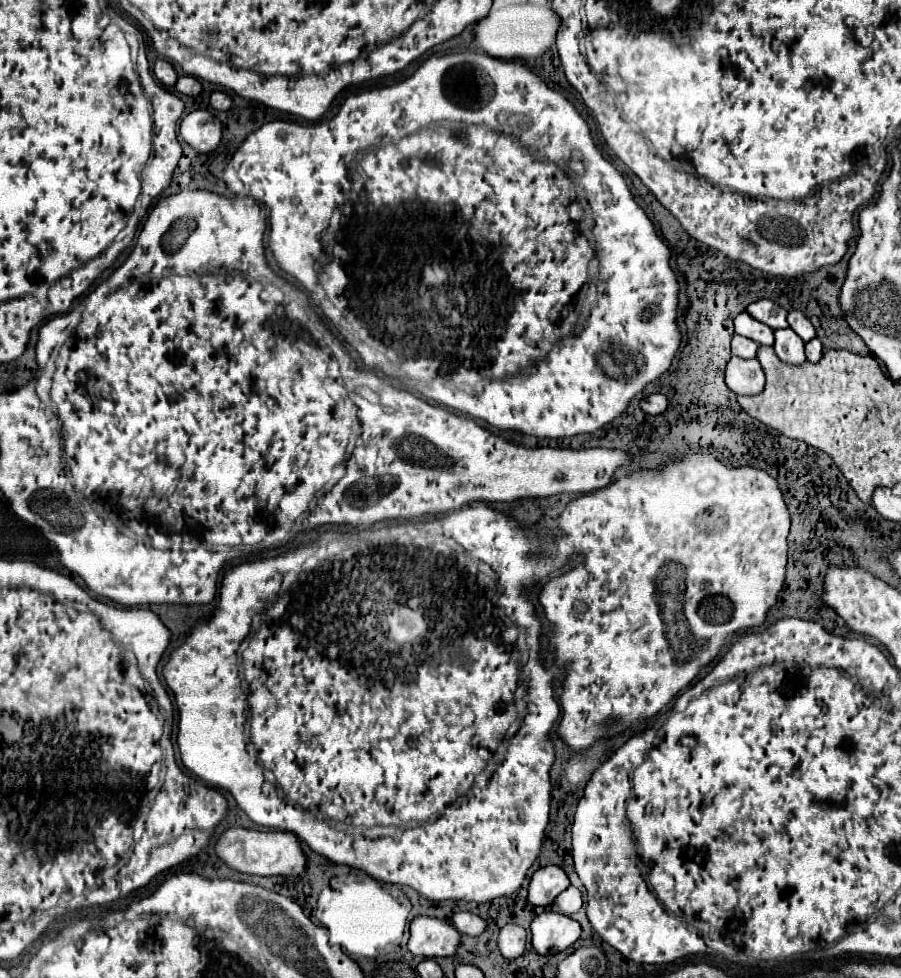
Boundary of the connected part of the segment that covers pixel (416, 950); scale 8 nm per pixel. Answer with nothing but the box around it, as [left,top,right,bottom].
[409,917,461,957]

